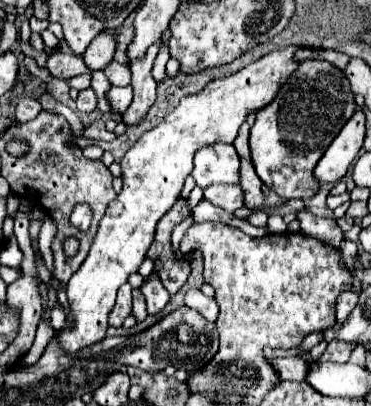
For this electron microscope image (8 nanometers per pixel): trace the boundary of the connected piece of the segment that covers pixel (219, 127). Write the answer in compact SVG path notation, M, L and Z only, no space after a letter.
M295 47L271 51L265 57L245 65L241 71L211 81L203 91L181 97L179 105L169 111L159 125L143 133L141 139L123 155L123 189L117 199L109 203L85 263L65 285L69 317L73 321L65 319L65 327L55 335L65 353L77 353L105 339L117 289L127 283L129 275L135 273L143 263L145 253L155 239L159 219L179 199L185 177L193 171L195 151L217 141L233 143L245 115L271 103L279 85L297 69L293 53Z

